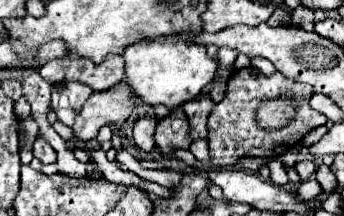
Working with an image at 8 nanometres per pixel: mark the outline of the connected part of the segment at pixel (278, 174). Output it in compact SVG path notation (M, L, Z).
M270 159L268 167L270 167L270 179L274 183L278 183L278 185L288 183L288 177L286 177L286 171L284 171L284 165L282 165L280 159Z

